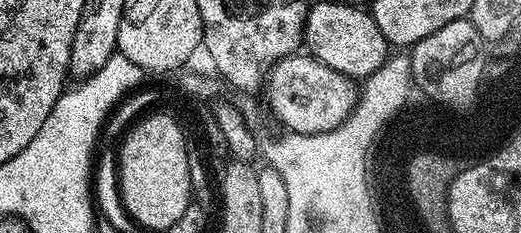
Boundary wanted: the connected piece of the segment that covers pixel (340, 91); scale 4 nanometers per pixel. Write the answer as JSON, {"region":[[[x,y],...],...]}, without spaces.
{"region":[[[292,55],[278,61],[266,82],[271,109],[288,125],[291,133],[328,133],[341,125],[357,104],[357,85],[352,78],[333,71],[310,55]]]}

